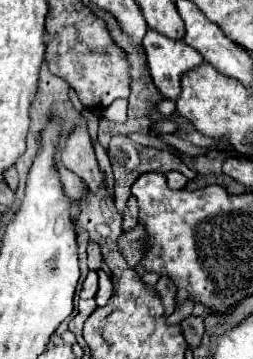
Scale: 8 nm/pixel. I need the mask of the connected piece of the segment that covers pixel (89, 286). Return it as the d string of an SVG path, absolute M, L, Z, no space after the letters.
M89 272L87 274L87 278L85 278L85 282L83 282L83 288L81 288L81 298L83 300L87 300L87 298L95 298L95 294L97 294L97 272Z

